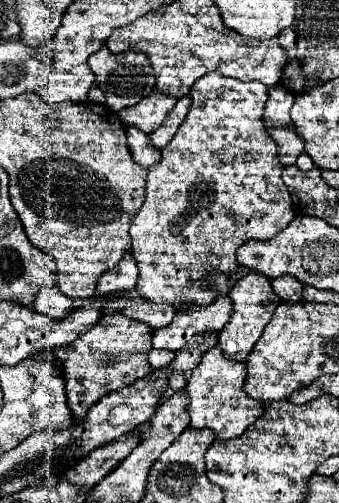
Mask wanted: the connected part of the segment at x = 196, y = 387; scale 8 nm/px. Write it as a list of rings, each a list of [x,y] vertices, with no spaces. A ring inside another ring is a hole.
[[[219,345],[213,347],[213,351],[207,351],[201,357],[201,363],[191,371],[185,387],[189,395],[187,413],[191,417],[191,427],[211,429],[217,435],[217,439],[233,439],[239,437],[253,423],[253,419],[259,419],[265,405],[245,395],[243,391],[245,377],[247,377],[245,363],[227,359]]]

